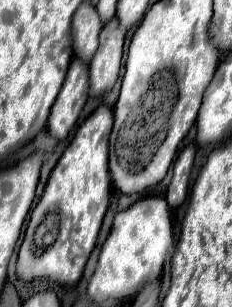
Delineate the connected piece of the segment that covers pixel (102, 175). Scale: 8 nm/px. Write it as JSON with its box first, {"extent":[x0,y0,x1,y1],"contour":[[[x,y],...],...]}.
{"extent":[17,105,113,285],"contour":[[[99,105],[85,123],[77,129],[69,147],[57,161],[47,187],[35,205],[25,239],[19,247],[17,277],[31,281],[45,277],[61,285],[75,285],[81,279],[83,267],[95,247],[97,233],[101,229],[103,215],[109,205],[109,135],[113,127],[113,111],[107,105]]]}

